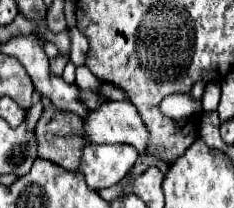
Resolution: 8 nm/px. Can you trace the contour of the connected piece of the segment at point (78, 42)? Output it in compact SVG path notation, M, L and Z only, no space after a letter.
M76 26L68 28L68 34L70 34L70 60L76 66L82 66L84 60L86 60L86 52L88 52L86 36Z

